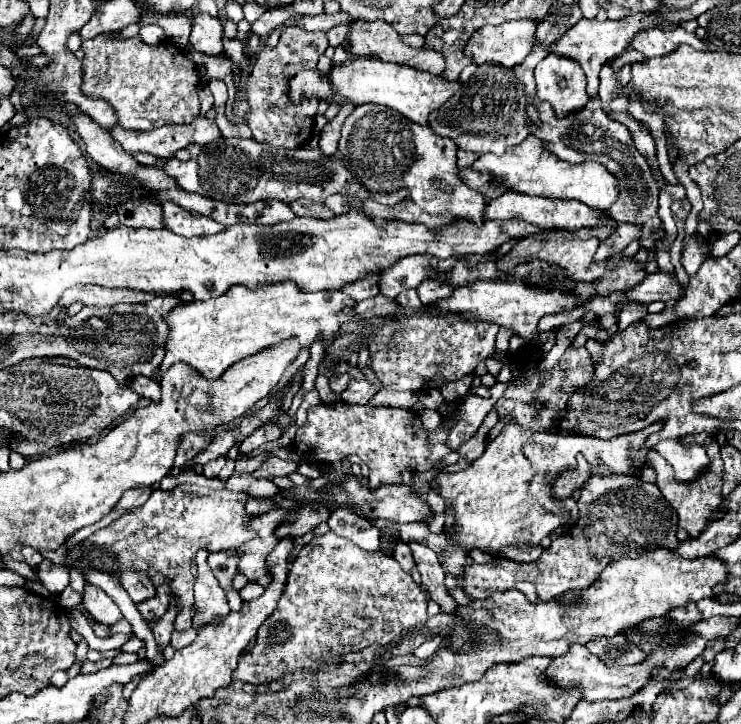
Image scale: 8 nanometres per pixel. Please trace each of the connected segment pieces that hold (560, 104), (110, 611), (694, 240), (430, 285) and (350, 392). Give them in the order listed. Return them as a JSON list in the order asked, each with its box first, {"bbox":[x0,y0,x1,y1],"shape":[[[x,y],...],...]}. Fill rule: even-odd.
[{"bbox":[535,54,587,116],"shape":[[[549,54],[535,68],[537,96],[547,100],[557,116],[583,108],[587,104],[585,74],[579,64],[559,54]]]},{"bbox":[83,584,123,624],"shape":[[[87,584],[85,592],[83,592],[83,606],[85,610],[101,624],[115,624],[123,618],[121,610],[117,608],[117,604],[97,586]]]},{"bbox":[681,234,711,276],"shape":[[[693,234],[687,246],[683,248],[681,264],[687,270],[687,274],[693,276],[697,272],[699,264],[703,264],[703,260],[709,258],[709,254],[711,254],[711,250],[709,250],[708,243],[706,241],[699,242],[697,235]]]},{"bbox":[417,280,449,306],"shape":[[[425,280],[417,287],[417,294],[423,306],[429,306],[437,300],[448,298],[449,286],[437,280]]]},{"bbox":[341,380,377,404],"shape":[[[353,380],[345,392],[341,392],[341,398],[351,404],[369,404],[371,398],[377,394],[377,386],[367,380]]]}]

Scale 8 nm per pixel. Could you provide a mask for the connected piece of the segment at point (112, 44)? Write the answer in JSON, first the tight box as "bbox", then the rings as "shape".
{"bbox":[83,34,199,130],"shape":[[[101,34],[91,40],[83,42],[83,68],[85,68],[85,80],[83,80],[83,92],[87,96],[97,96],[107,100],[117,116],[119,126],[125,130],[155,130],[167,124],[191,124],[199,116],[199,70],[189,60],[189,56],[173,46],[171,42],[159,42],[159,44],[145,44],[139,36],[133,38],[115,38],[115,34]]]}

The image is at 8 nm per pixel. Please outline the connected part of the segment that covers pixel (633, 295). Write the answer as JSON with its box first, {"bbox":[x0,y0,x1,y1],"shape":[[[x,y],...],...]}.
{"bbox":[629,270,683,304],"shape":[[[657,270],[655,274],[649,274],[645,278],[645,284],[641,284],[637,292],[629,292],[629,298],[643,304],[651,304],[655,300],[663,300],[663,302],[679,300],[683,298],[683,286],[669,272]]]}

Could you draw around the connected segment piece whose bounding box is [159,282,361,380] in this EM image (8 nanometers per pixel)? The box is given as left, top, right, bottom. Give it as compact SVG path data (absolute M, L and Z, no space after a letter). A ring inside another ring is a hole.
M295 282L261 284L257 288L233 286L229 292L199 302L181 304L167 316L171 326L167 340L167 354L161 362L159 376L175 362L187 362L207 380L221 376L231 364L253 356L269 346L275 346L287 338L297 338L301 348L311 348L313 342L321 342L325 348L339 336L341 326L349 322L361 322L357 316L343 314L343 308L353 308L355 300L341 290L303 292Z

